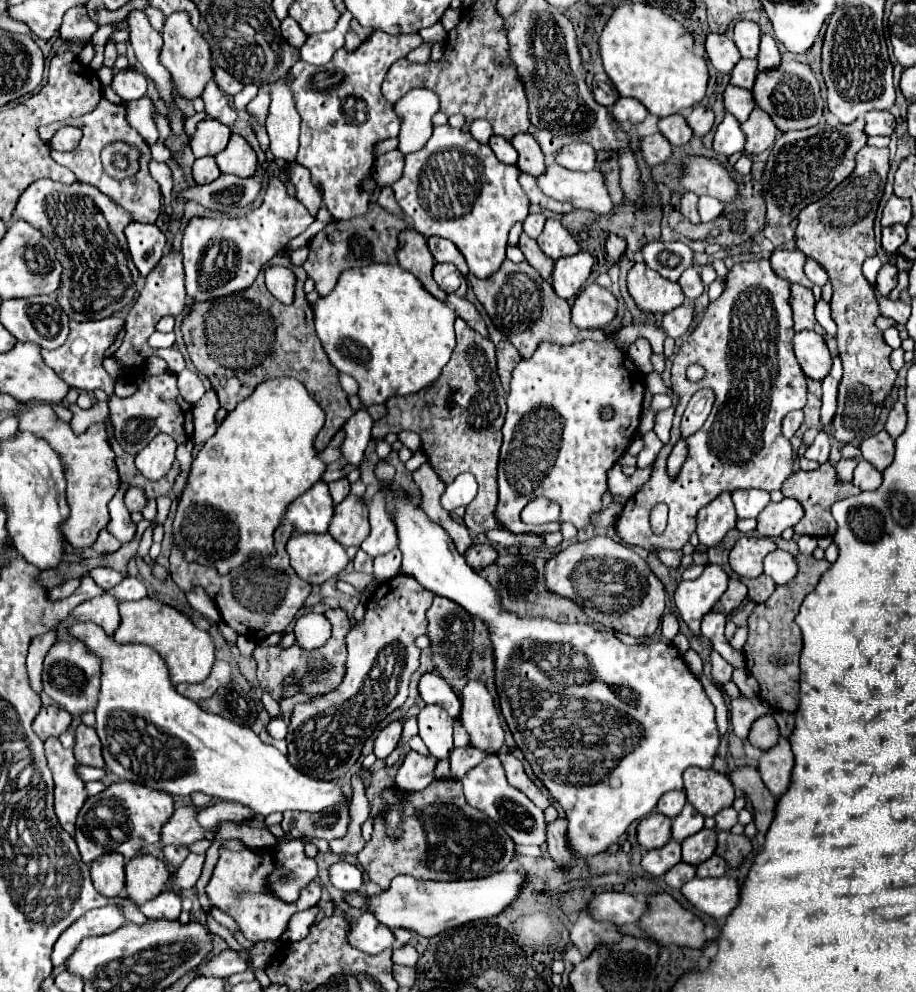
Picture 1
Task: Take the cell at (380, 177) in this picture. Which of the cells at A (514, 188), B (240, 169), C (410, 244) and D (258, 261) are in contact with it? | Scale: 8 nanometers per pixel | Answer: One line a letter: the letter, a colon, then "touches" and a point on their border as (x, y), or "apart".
A: touches (401, 173)
B: apart
C: apart
D: apart

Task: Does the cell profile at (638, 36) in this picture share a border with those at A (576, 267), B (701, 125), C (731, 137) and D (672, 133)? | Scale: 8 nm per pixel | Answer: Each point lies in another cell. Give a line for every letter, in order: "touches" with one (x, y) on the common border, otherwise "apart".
A: apart
B: touches (693, 107)
C: apart
D: touches (671, 114)

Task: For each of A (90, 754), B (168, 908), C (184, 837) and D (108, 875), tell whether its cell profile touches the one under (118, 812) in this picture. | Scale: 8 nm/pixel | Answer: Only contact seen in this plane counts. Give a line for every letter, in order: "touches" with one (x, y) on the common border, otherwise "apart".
A: apart
B: apart
C: touches (166, 822)
D: touches (106, 854)

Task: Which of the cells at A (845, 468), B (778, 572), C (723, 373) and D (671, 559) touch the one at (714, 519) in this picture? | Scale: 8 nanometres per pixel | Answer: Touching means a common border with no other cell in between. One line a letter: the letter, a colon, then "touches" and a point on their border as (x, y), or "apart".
A: apart
B: apart
C: touches (707, 504)
D: apart

